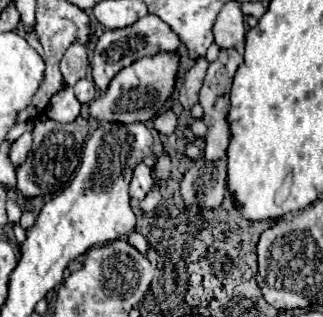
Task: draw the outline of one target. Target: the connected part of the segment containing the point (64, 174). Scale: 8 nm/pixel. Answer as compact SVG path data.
M82 117L66 125L50 121L50 119L46 123L36 123L32 151L28 159L16 167L18 193L22 197L46 197L46 195L54 195L60 189L64 189L80 163L82 145L84 145L86 135L88 135L88 121Z

